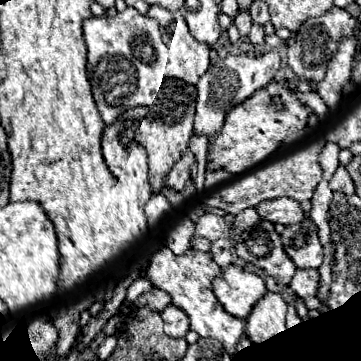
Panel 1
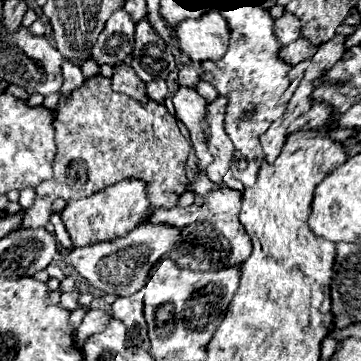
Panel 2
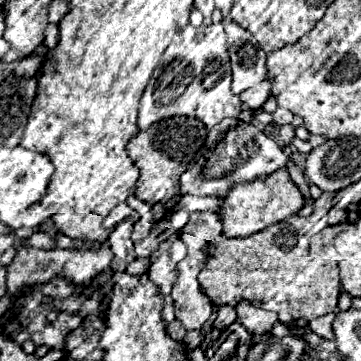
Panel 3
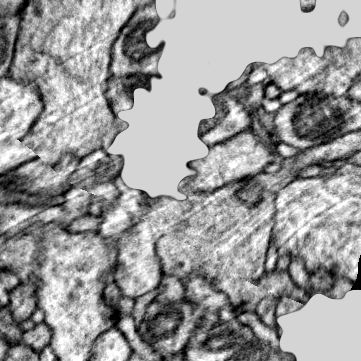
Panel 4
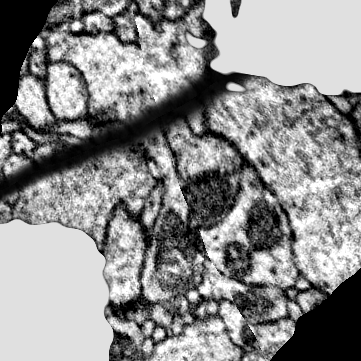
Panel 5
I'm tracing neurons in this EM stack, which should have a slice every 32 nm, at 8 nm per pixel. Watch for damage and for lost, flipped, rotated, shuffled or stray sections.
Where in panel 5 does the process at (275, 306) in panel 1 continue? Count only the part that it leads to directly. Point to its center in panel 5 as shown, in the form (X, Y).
(28, 94)

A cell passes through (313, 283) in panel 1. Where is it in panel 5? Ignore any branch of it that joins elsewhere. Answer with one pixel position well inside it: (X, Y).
(22, 145)

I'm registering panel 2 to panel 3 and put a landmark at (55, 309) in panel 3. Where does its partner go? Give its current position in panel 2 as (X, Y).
(352, 78)

